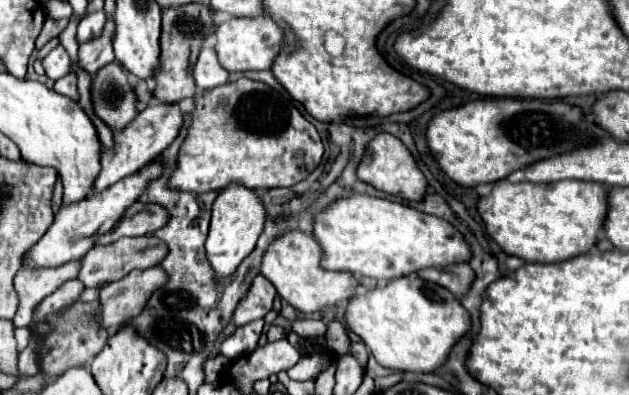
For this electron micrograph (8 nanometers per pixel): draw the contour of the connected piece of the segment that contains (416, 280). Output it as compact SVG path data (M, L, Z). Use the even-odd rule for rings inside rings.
M398 277L390 279L384 285L376 285L374 289L358 291L346 303L344 321L348 329L354 331L366 343L366 347L372 351L372 355L382 367L398 371L420 371L420 373L430 373L436 367L440 367L440 363L446 361L450 347L470 329L470 315L458 303L458 299L448 289L430 281L426 283L420 277Z

